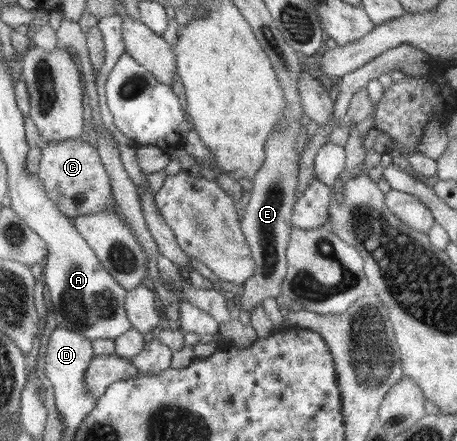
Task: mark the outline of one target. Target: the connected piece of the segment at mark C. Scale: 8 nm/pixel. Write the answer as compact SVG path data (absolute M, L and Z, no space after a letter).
M82 139L52 142L42 149L37 171L48 198L69 219L104 211L119 213L105 166L99 153Z

